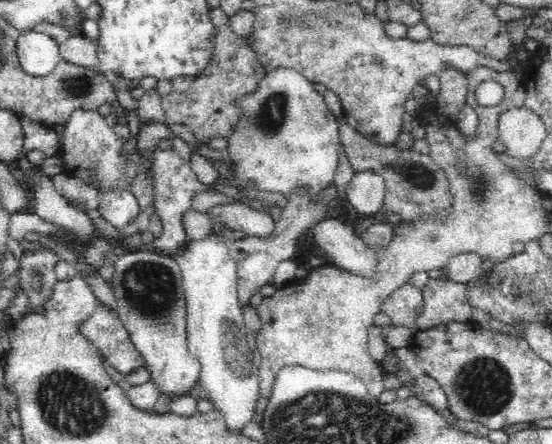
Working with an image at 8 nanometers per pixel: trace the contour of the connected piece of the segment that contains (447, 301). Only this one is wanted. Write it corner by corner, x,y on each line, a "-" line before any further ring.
430,281
422,289
424,313
416,315
414,327
420,331
446,325
446,323
470,323
474,307
468,301
468,285

